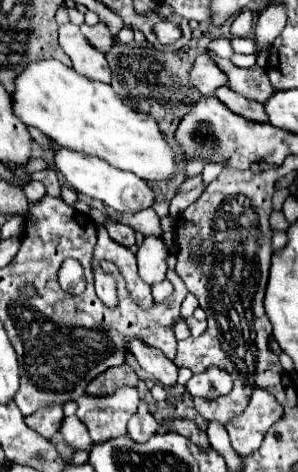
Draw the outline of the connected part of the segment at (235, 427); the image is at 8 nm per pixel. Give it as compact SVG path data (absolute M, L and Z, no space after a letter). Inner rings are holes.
M255 388L245 412L227 424L231 446L237 454L249 456L259 450L265 432L281 418L281 404L265 390Z

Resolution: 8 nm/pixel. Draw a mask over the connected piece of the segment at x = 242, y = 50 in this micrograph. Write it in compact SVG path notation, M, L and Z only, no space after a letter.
M233 38L233 48L239 54L257 54L257 44L251 38Z

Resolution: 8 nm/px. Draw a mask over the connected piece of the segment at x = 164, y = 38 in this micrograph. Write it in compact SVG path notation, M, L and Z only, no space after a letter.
M161 20L161 22L155 26L155 34L157 34L157 38L161 40L161 44L171 44L171 42L175 42L175 40L181 36L181 30L179 30L175 24L171 24L171 22L167 22L167 20Z

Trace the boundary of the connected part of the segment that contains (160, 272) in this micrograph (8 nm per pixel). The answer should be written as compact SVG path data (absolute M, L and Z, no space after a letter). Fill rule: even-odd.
M145 236L145 242L137 250L139 276L141 276L141 280L145 280L145 284L153 286L153 284L165 280L167 254L169 254L169 250L161 238Z

